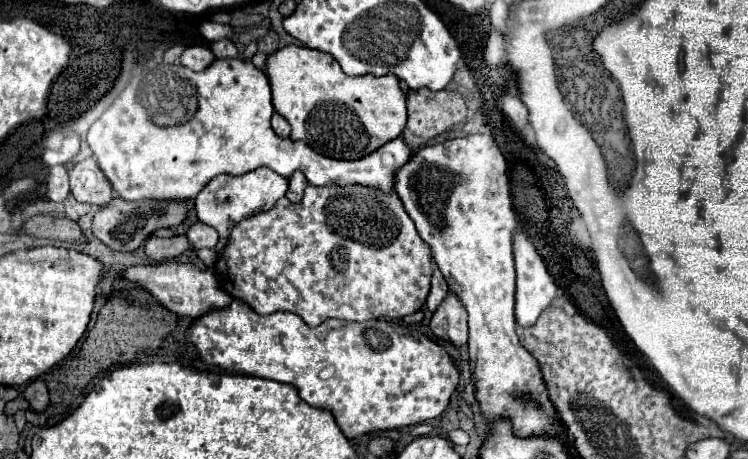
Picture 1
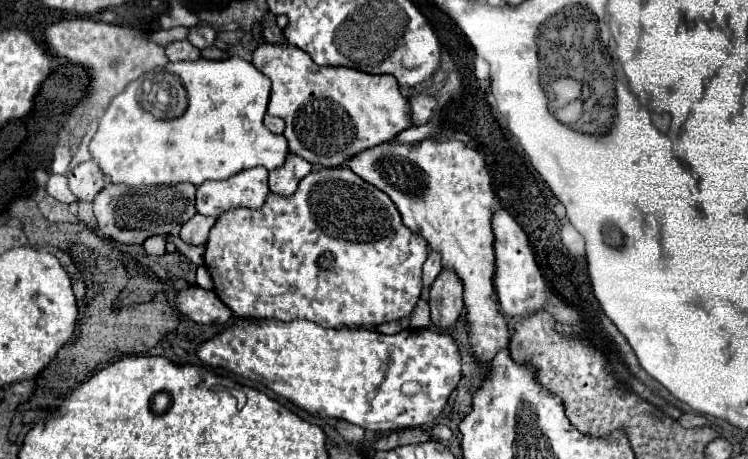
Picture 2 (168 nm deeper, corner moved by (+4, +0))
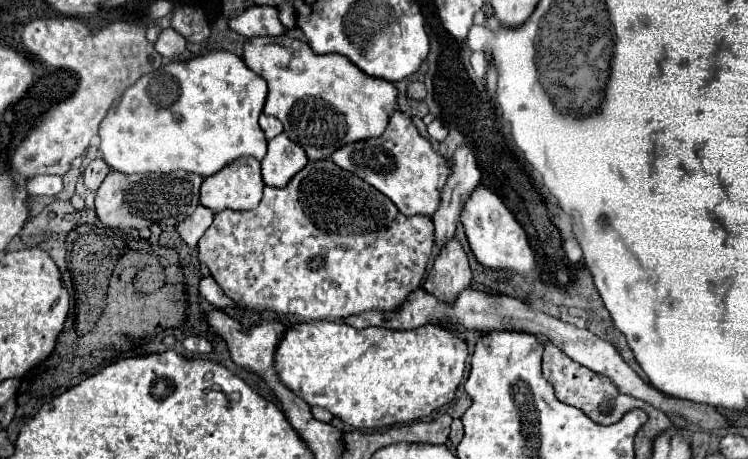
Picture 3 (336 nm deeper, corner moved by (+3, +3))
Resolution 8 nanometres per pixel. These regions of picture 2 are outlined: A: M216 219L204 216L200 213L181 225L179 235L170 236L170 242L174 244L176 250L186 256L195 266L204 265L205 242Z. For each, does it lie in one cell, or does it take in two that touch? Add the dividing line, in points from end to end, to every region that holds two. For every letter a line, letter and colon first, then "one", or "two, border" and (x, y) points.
A: two, border (177, 235), (189, 244), (204, 245)

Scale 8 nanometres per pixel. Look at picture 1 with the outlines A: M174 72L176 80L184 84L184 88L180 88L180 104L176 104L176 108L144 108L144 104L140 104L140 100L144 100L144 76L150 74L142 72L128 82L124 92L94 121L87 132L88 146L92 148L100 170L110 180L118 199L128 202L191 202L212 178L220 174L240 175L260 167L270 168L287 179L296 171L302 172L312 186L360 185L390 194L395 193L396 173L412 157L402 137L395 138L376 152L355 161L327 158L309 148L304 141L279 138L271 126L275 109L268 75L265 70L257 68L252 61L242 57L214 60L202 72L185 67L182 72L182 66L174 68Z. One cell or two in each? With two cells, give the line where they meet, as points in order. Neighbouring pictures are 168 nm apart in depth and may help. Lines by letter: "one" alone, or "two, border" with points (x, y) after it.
A: one

